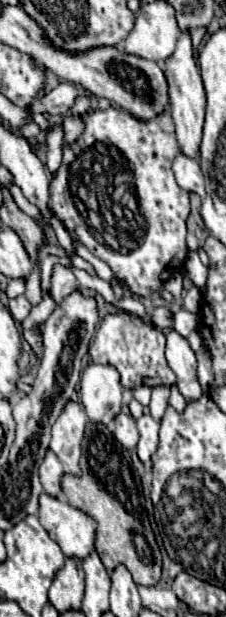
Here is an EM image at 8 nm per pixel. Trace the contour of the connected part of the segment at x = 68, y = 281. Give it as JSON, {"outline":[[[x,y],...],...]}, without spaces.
{"outline":[[[57,263],[57,265],[53,267],[51,287],[49,287],[49,295],[53,297],[53,301],[55,301],[55,303],[61,303],[63,297],[65,297],[67,293],[71,293],[73,289],[77,289],[77,287],[79,287],[79,283],[77,283],[73,271],[69,271],[65,265]]]}

